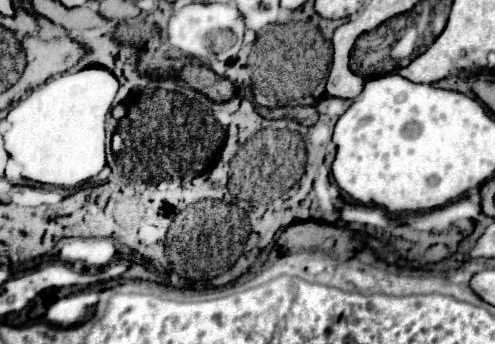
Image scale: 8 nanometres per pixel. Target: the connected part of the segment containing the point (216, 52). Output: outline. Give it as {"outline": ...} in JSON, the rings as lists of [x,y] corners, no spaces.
{"outline":[[[212,3],[206,7],[190,5],[180,13],[174,13],[168,37],[170,37],[170,43],[174,43],[174,47],[184,49],[188,55],[200,59],[202,63],[210,63],[212,59],[228,61],[230,57],[234,57],[242,47],[244,33],[246,33],[244,17],[236,5]]]}

